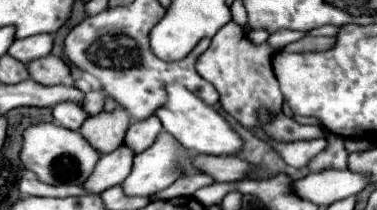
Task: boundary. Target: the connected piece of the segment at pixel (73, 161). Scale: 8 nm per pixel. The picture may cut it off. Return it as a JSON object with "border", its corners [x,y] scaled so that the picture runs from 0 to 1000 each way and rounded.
{"border":[[[106,581],[58,629],[53,771],[117,876],[218,876],[244,819],[255,752],[265,752],[265,733],[207,629],[159,610],[154,590]]]}

